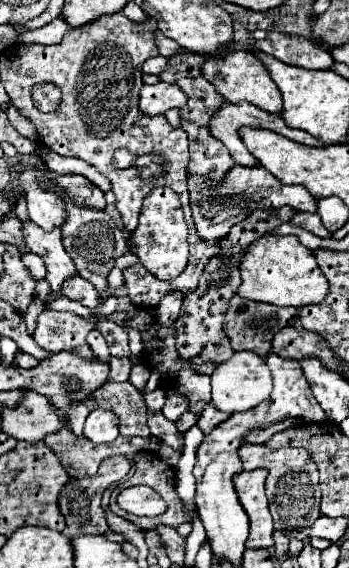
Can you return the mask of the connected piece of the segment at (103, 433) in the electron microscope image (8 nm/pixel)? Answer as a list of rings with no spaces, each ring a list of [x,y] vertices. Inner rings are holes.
[[[94,409],[84,423],[84,437],[92,443],[110,443],[118,437],[118,419],[112,411]]]

